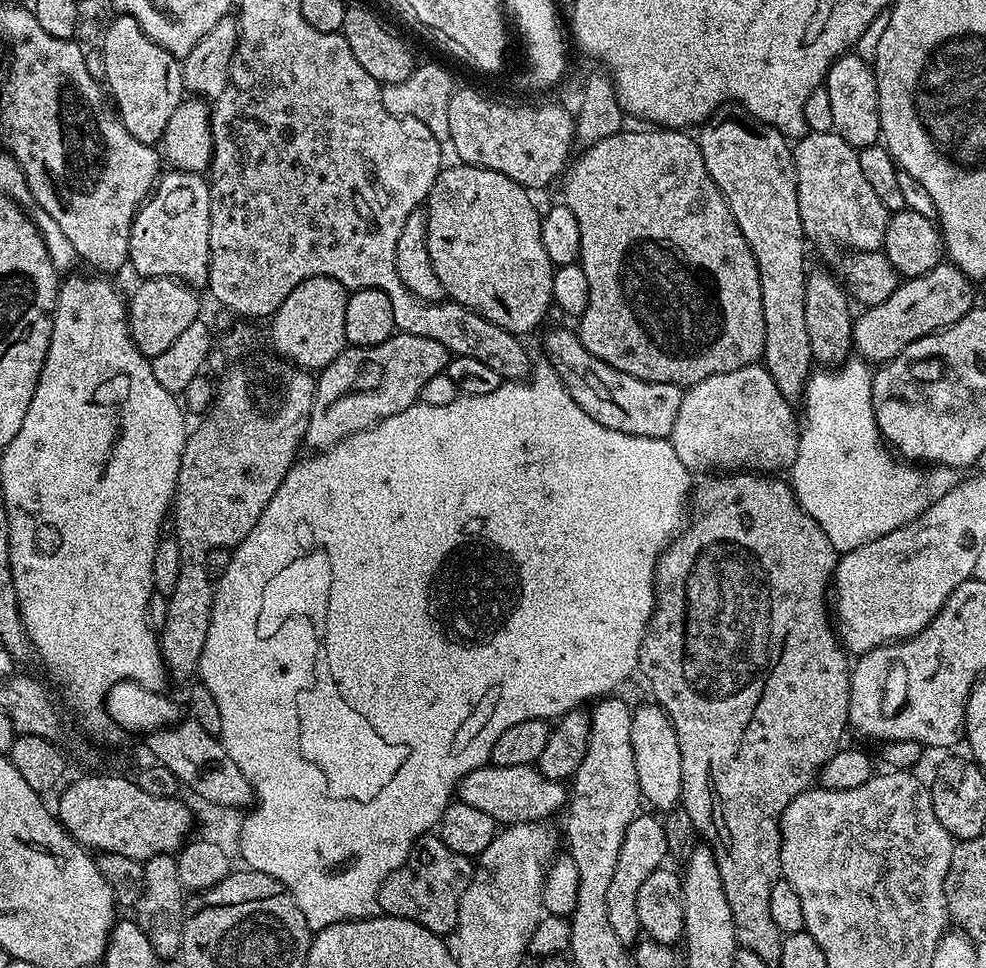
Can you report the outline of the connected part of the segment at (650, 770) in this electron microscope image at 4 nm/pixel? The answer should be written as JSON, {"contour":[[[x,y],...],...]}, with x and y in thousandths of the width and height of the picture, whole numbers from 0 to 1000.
{"contour":[[[656,725],[641,737],[639,771],[643,771],[643,791],[647,795],[650,823],[665,835],[682,835],[691,830],[692,779],[688,775],[688,758],[684,758],[682,743],[664,725]]]}

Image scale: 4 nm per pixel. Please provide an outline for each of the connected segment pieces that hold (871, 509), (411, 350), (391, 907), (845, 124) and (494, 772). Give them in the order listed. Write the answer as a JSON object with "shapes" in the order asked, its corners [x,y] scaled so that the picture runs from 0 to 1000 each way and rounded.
{"shapes":[[[[861,370],[843,382],[825,383],[815,398],[811,460],[801,485],[801,499],[811,526],[834,543],[838,556],[842,556],[852,572],[878,564],[878,560],[886,560],[903,552],[903,548],[911,548],[911,543],[930,537],[942,521],[951,519],[951,514],[955,514],[955,510],[962,508],[972,498],[971,485],[926,481],[906,470],[897,458],[886,432],[884,386],[885,381],[879,372]]],[[[402,343],[391,349],[391,353],[379,357],[350,358],[343,370],[319,389],[320,406],[308,459],[316,462],[313,464],[325,465],[412,424],[425,414],[432,394],[453,381],[455,371],[456,366],[448,353],[411,343]]],[[[445,863],[425,864],[410,893],[395,903],[382,919],[384,941],[390,946],[424,952],[432,957],[432,961],[453,968],[462,962],[465,936],[469,924],[473,924],[473,915],[477,915],[480,900],[480,889],[456,878]]],[[[867,56],[851,58],[842,68],[838,90],[846,121],[844,135],[849,136],[860,150],[869,155],[889,148],[894,144],[892,106],[885,67]]],[[[496,788],[494,791],[473,800],[462,813],[461,821],[466,830],[481,833],[497,841],[504,852],[537,851],[543,847],[555,848],[564,838],[574,831],[574,814],[567,806],[559,806],[549,800],[547,793],[533,791],[505,791]]]]}

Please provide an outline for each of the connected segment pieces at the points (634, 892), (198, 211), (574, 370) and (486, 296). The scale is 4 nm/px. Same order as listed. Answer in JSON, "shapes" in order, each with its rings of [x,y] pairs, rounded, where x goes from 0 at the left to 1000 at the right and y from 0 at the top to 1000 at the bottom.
{"shapes":[[[[647,841],[639,849],[635,857],[635,866],[631,866],[631,878],[627,878],[627,895],[623,895],[623,907],[619,911],[619,920],[615,923],[615,941],[619,948],[619,957],[623,965],[634,977],[641,977],[650,970],[647,952],[647,919],[665,897],[674,892],[673,883],[677,880],[677,864],[673,855],[661,843]]],[[[170,176],[159,185],[158,193],[142,212],[134,230],[130,273],[142,287],[170,285],[200,300],[210,294],[213,275],[213,200],[211,186],[204,179]]],[[[576,339],[562,340],[552,351],[552,364],[570,390],[578,411],[582,411],[602,436],[611,436],[611,440],[619,440],[619,444],[631,444],[631,448],[640,450],[668,455],[681,451],[695,406],[691,398],[654,395],[651,390],[631,386],[631,382],[623,382],[623,378],[611,374],[611,370],[602,370],[602,366],[590,357],[581,340],[580,343]]],[[[459,168],[459,174],[447,173],[444,184],[436,196],[432,208],[432,254],[436,262],[436,271],[440,275],[440,283],[444,283],[444,291],[448,291],[453,309],[468,314],[470,318],[475,318],[478,322],[483,322],[489,329],[501,333],[501,337],[509,337],[509,341],[520,343],[522,347],[534,348],[534,343],[540,343],[556,326],[556,318],[561,317],[560,313],[560,283],[562,274],[560,268],[554,262],[554,254],[550,254],[550,226],[549,220],[544,220],[544,211],[539,207],[537,195],[531,194],[521,184],[513,184],[505,176],[496,174],[486,174],[480,169]]]]}

